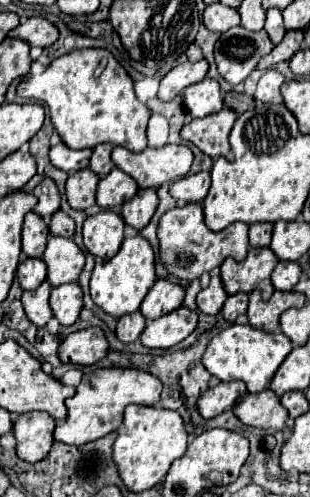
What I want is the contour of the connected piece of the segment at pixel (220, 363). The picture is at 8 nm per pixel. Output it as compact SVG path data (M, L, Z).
M231 324L229 328L211 338L201 362L205 370L221 382L243 380L249 392L261 392L269 388L269 380L273 378L273 374L291 350L293 344L283 332L263 332L249 324Z

